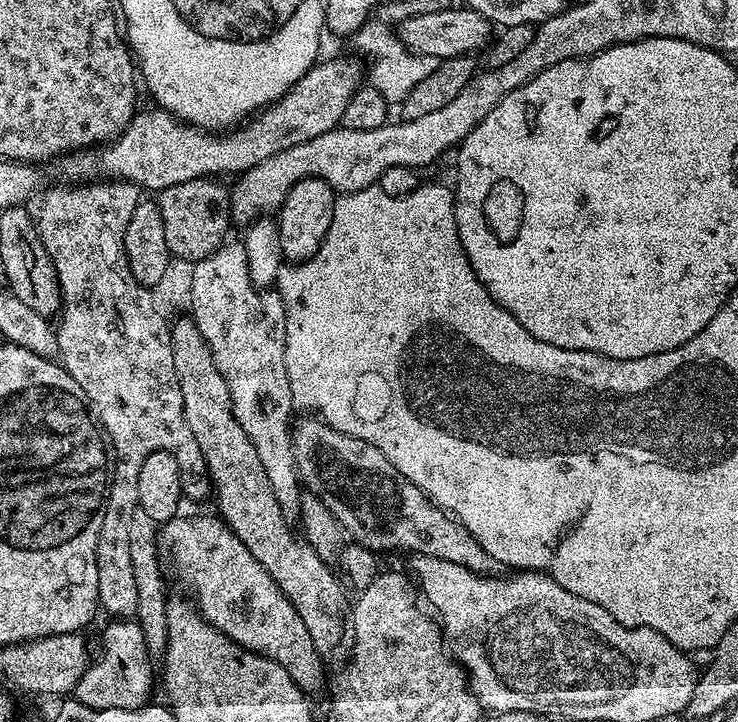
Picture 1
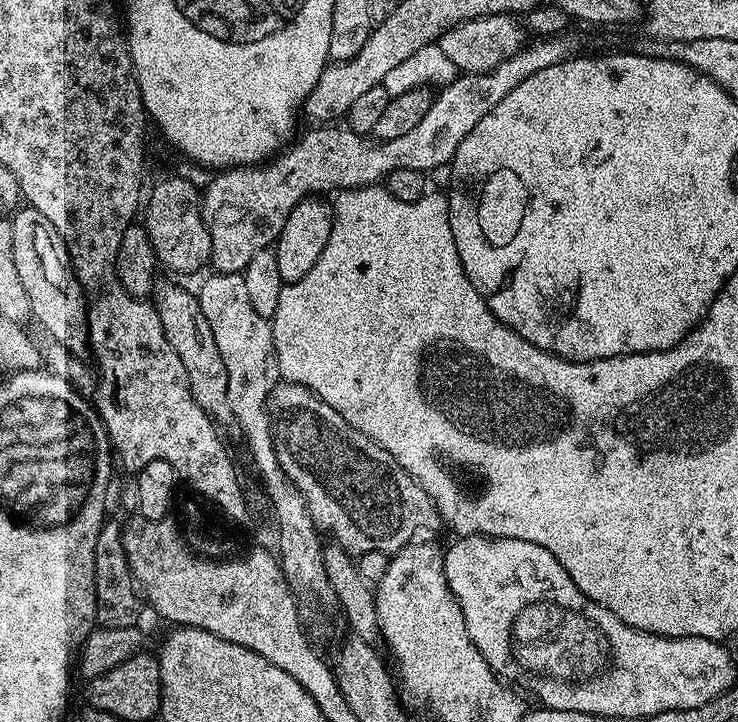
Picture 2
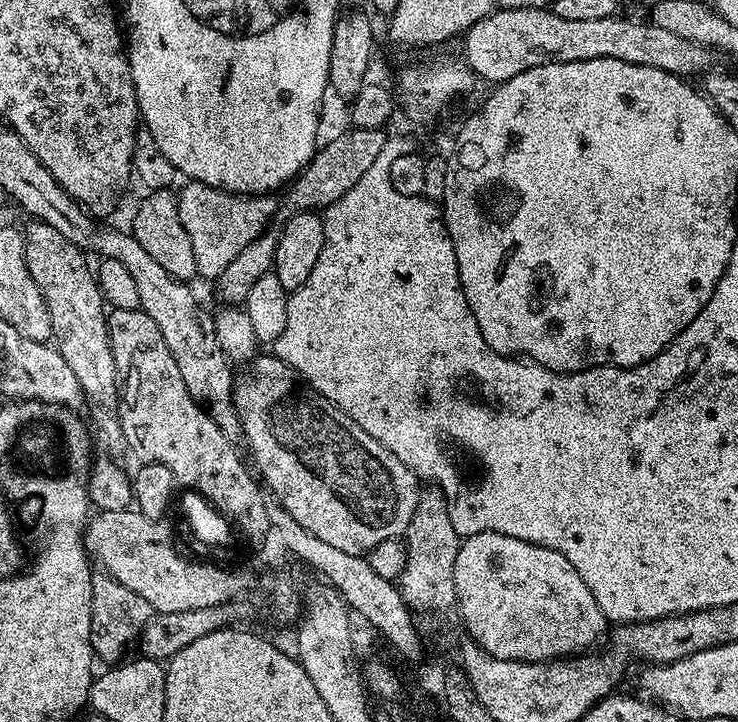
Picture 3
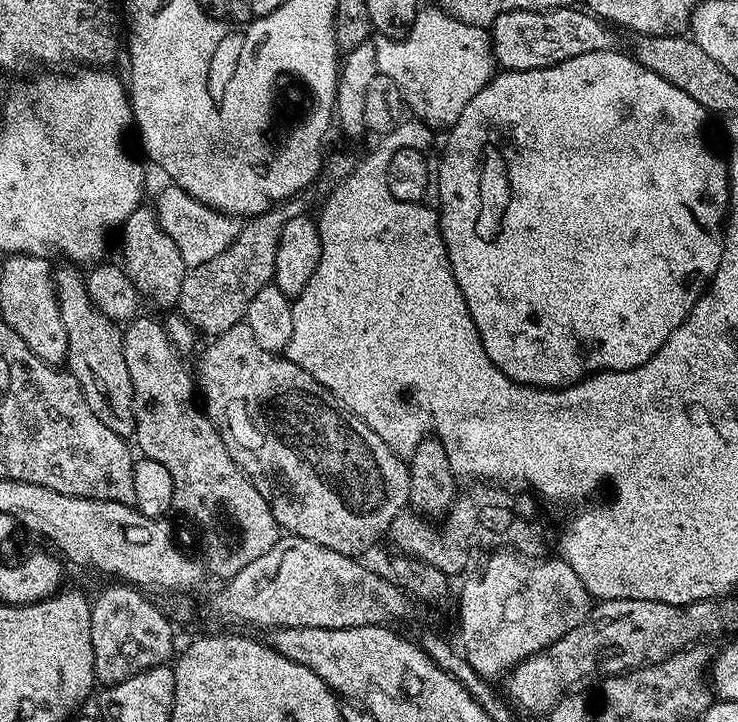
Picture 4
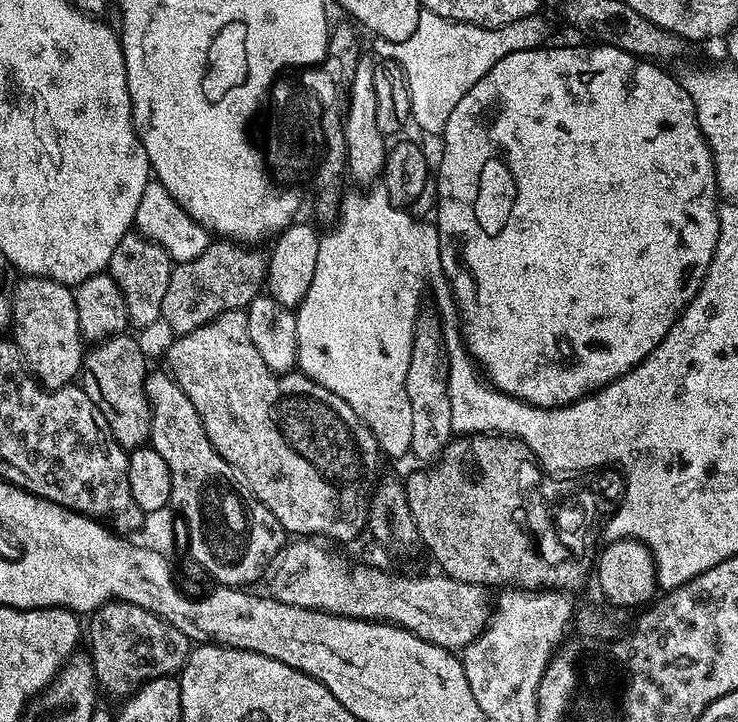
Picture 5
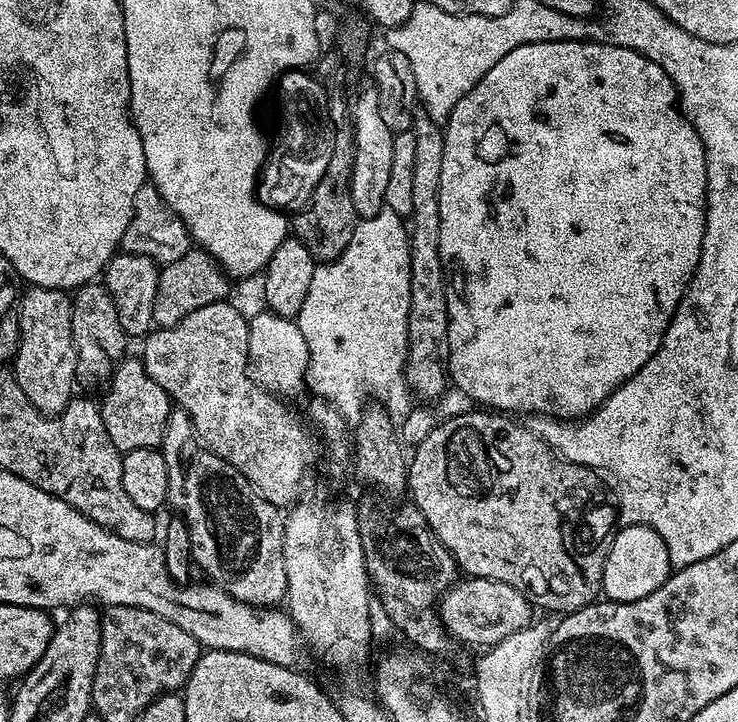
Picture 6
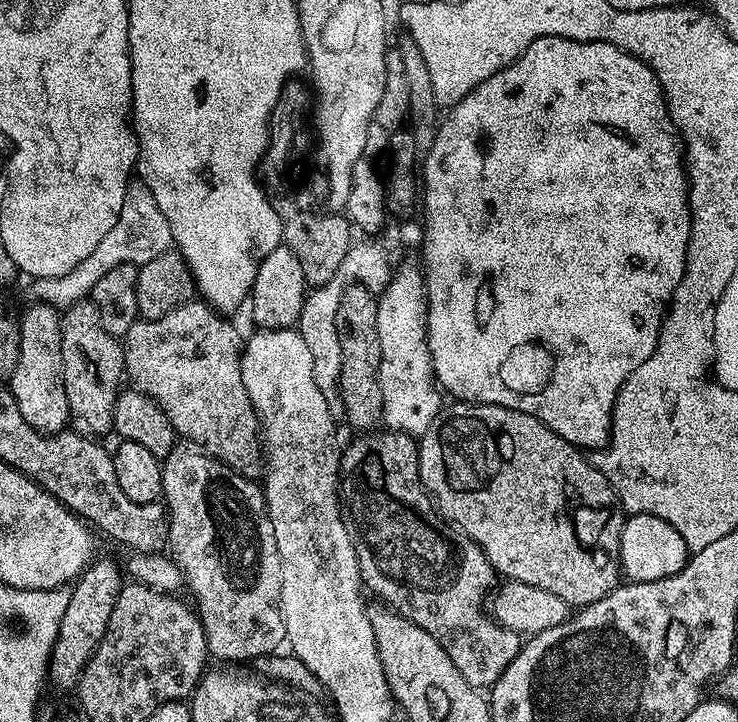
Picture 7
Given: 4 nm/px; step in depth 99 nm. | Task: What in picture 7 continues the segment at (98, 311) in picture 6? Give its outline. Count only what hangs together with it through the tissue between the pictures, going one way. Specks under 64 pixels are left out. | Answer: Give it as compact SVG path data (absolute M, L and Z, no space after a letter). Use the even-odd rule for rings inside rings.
M91 299L79 300L63 309L60 317L62 334L62 374L66 402L75 431L93 438L104 438L113 431L112 419L116 397L122 391L120 379L125 379L124 346L117 337L106 334L98 306Z

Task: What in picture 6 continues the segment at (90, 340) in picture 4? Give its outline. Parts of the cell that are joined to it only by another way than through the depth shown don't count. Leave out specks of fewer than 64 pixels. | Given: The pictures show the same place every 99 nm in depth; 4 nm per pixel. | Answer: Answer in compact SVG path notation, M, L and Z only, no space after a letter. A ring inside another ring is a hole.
M121 359L112 369L112 375L108 377L103 389L104 400L99 401L106 434L110 434L110 442L114 442L116 451L120 454L130 450L160 448L166 434L166 422L174 407L166 390L162 390L162 386L158 386L158 382L146 374L143 359L128 359Z

